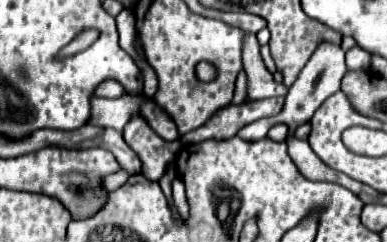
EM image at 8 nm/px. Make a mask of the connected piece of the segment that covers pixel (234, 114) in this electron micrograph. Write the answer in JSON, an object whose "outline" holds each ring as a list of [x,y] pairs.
{"outline":[[[267,98],[264,100],[246,101],[241,106],[225,106],[217,110],[201,128],[187,132],[181,136],[181,142],[185,144],[197,144],[209,138],[215,140],[227,140],[233,138],[245,124],[255,122],[259,118],[277,116],[283,110],[285,98]]]}

